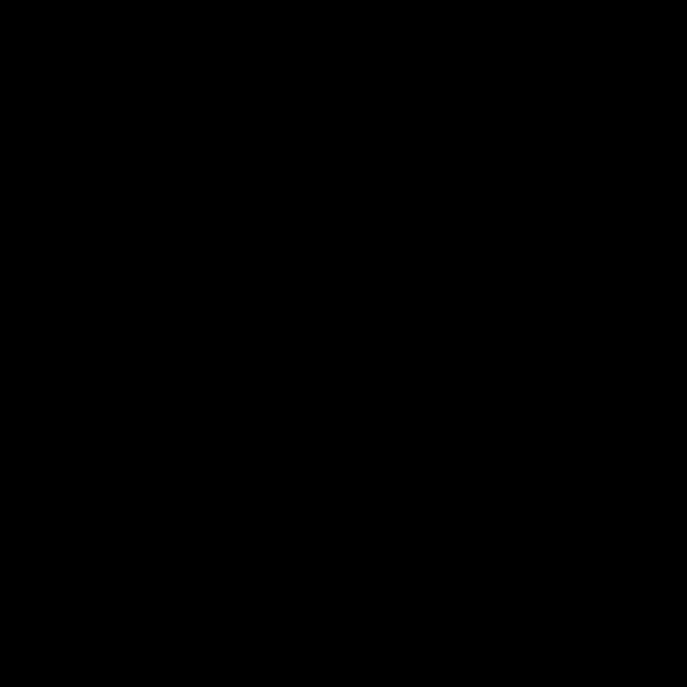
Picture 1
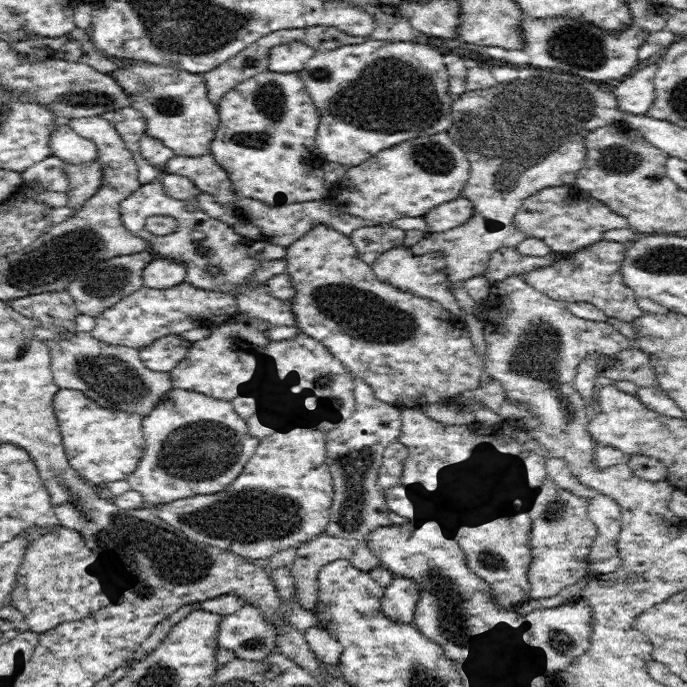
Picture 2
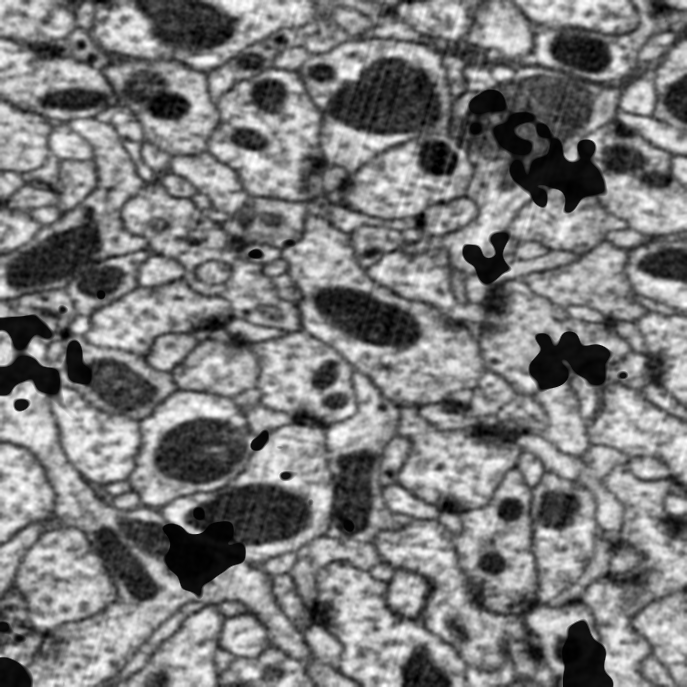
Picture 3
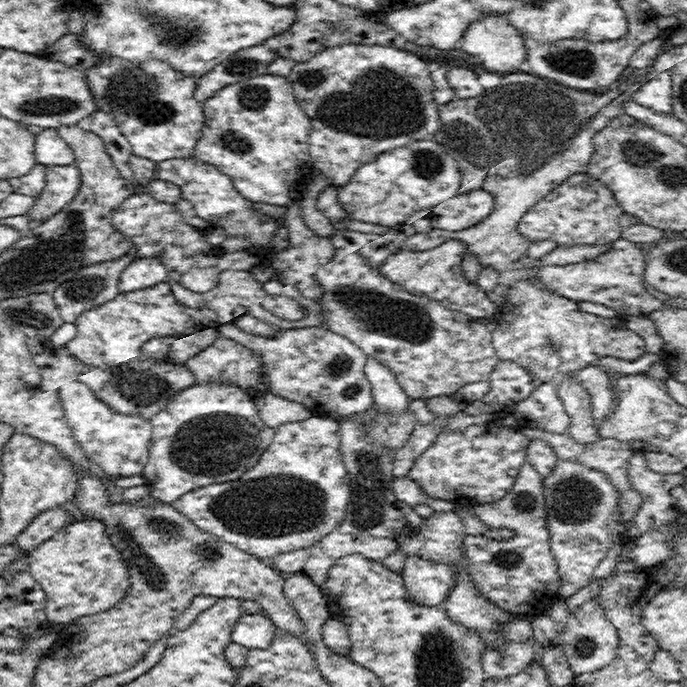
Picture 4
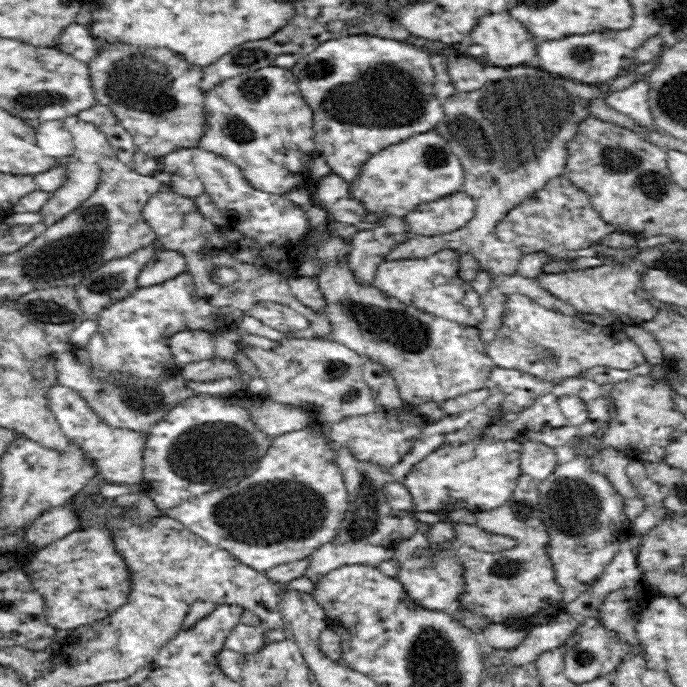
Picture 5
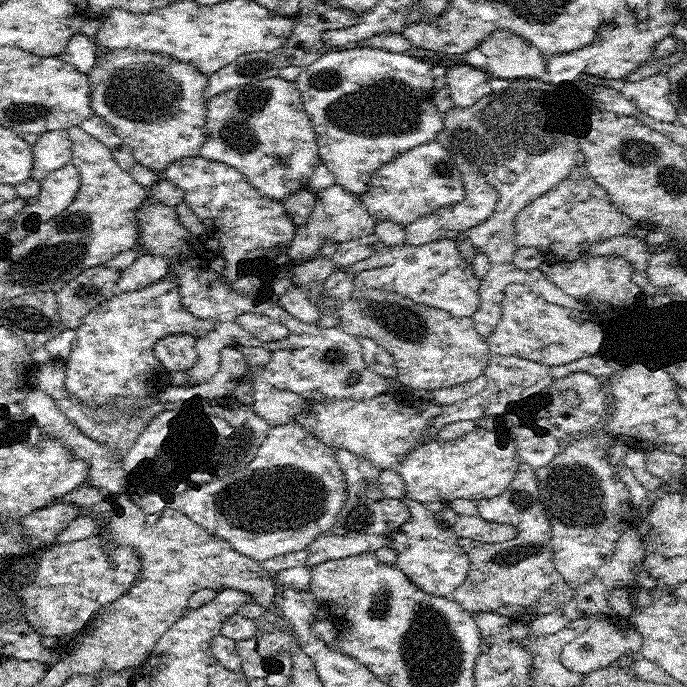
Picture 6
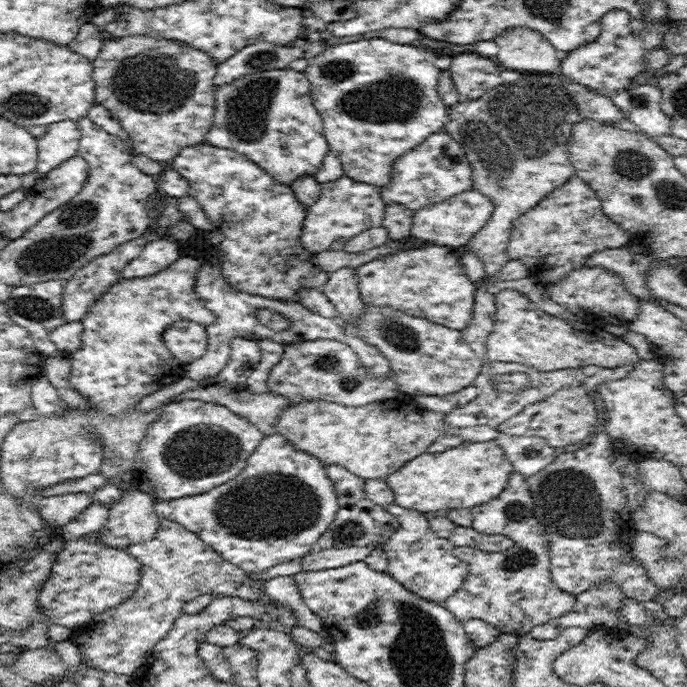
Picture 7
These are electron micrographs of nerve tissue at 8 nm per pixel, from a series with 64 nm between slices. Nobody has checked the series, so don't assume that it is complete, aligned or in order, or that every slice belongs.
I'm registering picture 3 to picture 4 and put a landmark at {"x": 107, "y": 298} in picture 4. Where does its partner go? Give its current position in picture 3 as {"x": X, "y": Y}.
{"x": 120, "y": 292}

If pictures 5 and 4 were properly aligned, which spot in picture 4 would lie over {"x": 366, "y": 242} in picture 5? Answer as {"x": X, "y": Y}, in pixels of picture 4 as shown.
{"x": 343, "y": 246}

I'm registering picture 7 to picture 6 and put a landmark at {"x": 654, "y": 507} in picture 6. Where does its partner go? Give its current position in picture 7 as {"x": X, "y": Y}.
{"x": 646, "y": 516}

